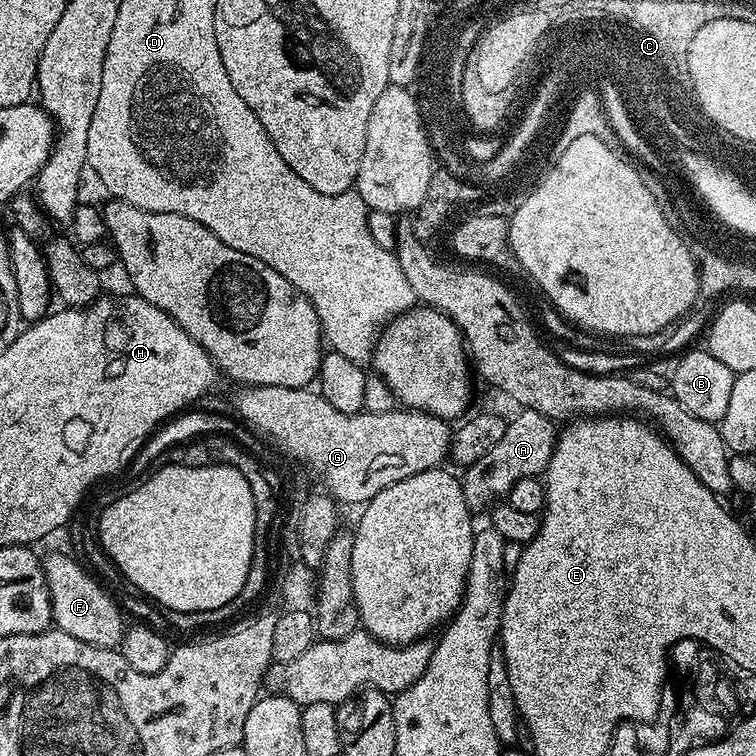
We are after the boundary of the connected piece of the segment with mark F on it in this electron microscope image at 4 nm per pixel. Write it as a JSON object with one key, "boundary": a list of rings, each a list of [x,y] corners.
{"boundary":[[[56,552],[48,557],[45,555],[42,563],[50,590],[53,625],[82,642],[90,642],[90,646],[119,649],[126,627],[125,613],[122,608],[120,613],[111,594],[103,588],[104,584],[83,563],[80,565],[78,561],[71,560],[64,552]]]}

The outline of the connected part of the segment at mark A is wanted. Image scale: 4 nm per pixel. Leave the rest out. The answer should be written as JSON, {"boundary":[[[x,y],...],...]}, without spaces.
{"boundary":[[[526,408],[517,413],[516,417],[508,420],[502,439],[483,458],[478,458],[478,462],[463,469],[464,497],[468,507],[473,510],[491,509],[497,501],[507,497],[518,478],[540,478],[548,471],[548,463],[558,439],[557,425],[538,410]]]}

